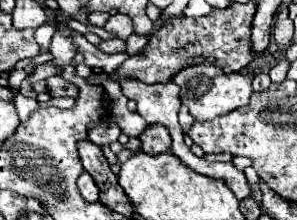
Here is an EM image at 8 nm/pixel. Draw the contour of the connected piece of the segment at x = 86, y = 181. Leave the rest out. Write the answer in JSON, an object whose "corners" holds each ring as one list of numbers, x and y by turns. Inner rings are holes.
{"corners":[[82,173,80,175,80,179,78,179,78,189,80,189,80,193,82,193,82,197,84,199,90,199,90,201,98,201,98,185,94,183,94,179,90,177,90,173]]}

